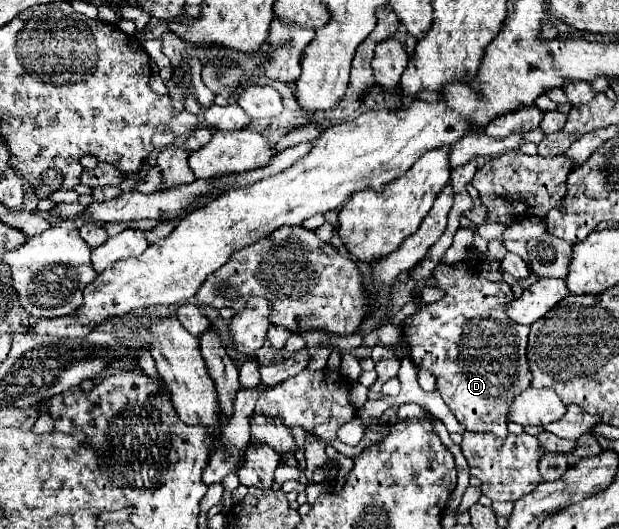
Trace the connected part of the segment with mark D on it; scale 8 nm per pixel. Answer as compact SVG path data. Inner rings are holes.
M468 252L466 260L456 266L438 264L434 270L434 278L438 288L446 290L446 296L434 304L422 306L416 314L404 320L404 342L410 350L410 358L418 368L428 368L438 378L438 392L442 400L448 404L458 422L470 432L492 432L498 438L508 434L506 430L506 410L510 410L510 402L522 390L530 386L530 366L526 362L526 346L530 326L520 326L510 322L506 314L506 306L514 300L512 288L506 282L490 282L478 278L478 256Z

